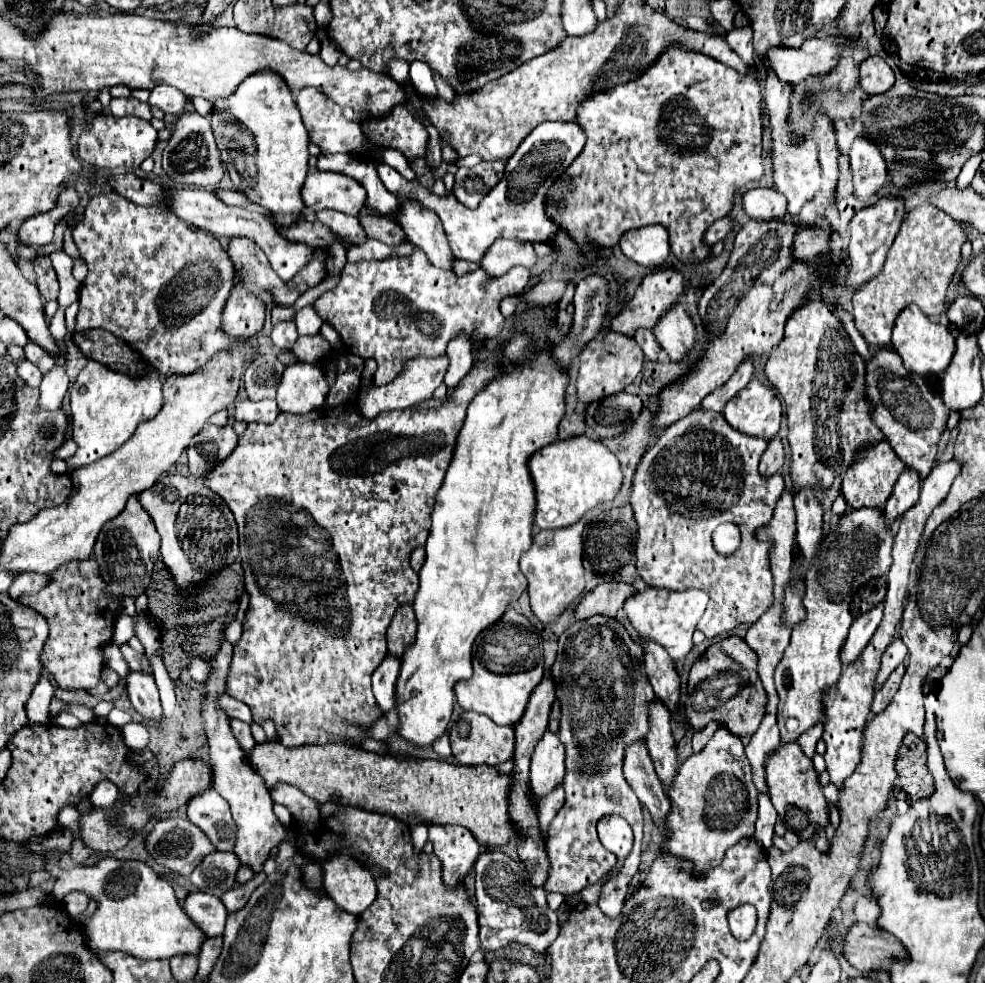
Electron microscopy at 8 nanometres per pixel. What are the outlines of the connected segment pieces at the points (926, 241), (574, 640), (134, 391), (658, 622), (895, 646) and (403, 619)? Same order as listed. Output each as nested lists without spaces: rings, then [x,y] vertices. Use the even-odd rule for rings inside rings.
[[[921,205],[909,211],[887,253],[881,275],[853,293],[855,327],[873,349],[891,345],[891,331],[897,313],[901,313],[901,309],[907,305],[915,303],[927,317],[935,317],[945,309],[947,285],[957,271],[965,241],[965,223],[953,221],[947,213],[941,213],[941,209],[933,205]]]
[[[595,615],[577,621],[565,631],[563,639],[559,637],[559,655],[551,677],[561,703],[559,741],[567,751],[567,773],[563,781],[565,805],[559,809],[547,831],[551,873],[545,891],[571,897],[581,893],[587,885],[609,877],[601,887],[601,911],[609,917],[617,917],[625,905],[629,883],[639,869],[643,839],[641,803],[623,777],[625,749],[631,741],[645,739],[645,733],[649,731],[649,705],[655,701],[653,687],[645,673],[643,649],[617,619]],[[603,815],[623,817],[635,833],[635,847],[621,863],[617,875],[611,875],[617,857],[601,845],[595,831],[595,825]]]
[[[89,361],[71,389],[71,433],[79,449],[67,459],[67,469],[73,471],[95,463],[127,443],[137,425],[149,421],[161,409],[161,387],[163,381],[153,369],[149,369],[145,377],[131,381],[131,377],[125,373],[115,373],[97,361]]]
[[[647,587],[635,593],[631,599],[625,601],[625,615],[631,627],[645,639],[659,643],[673,661],[683,659],[693,649],[693,631],[707,607],[709,595],[701,589],[687,589],[687,591],[667,591],[667,589],[653,589]]]
[[[901,639],[893,641],[885,655],[883,655],[883,661],[881,661],[881,669],[879,669],[879,675],[877,675],[877,687],[881,687],[881,683],[897,669],[897,665],[901,665],[903,661],[907,659],[907,647]]]
[[[403,605],[397,609],[389,629],[387,629],[387,643],[389,643],[389,653],[401,659],[401,653],[415,641],[415,631],[417,631],[417,621],[411,605]]]

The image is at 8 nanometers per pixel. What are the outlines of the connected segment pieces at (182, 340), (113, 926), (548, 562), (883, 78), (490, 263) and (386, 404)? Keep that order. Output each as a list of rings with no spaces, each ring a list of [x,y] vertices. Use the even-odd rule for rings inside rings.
[[[133,173],[115,175],[111,187],[117,193],[113,191],[93,197],[85,209],[83,219],[71,231],[75,245],[89,267],[89,275],[79,289],[75,331],[111,331],[133,345],[161,375],[193,373],[201,369],[217,351],[231,345],[231,339],[221,329],[221,311],[233,289],[233,263],[217,237],[205,231],[189,229],[185,221],[177,221],[177,217],[173,217],[173,213],[169,213],[165,207],[153,207],[165,201],[165,187],[147,179],[139,179]]]
[[[107,857],[93,867],[61,870],[51,897],[61,899],[72,891],[85,891],[99,901],[99,909],[85,921],[85,939],[93,953],[123,951],[139,959],[171,959],[175,955],[199,955],[207,939],[179,905],[171,883],[141,861]]]
[[[575,523],[569,529],[539,531],[533,537],[533,545],[521,557],[521,571],[529,581],[527,593],[531,599],[531,609],[541,623],[553,623],[559,615],[583,595],[583,527],[585,523]]]
[[[869,57],[861,63],[859,67],[861,75],[859,75],[859,85],[867,95],[877,95],[877,93],[885,93],[893,87],[895,83],[895,75],[891,71],[891,67],[881,59],[881,57]]]
[[[501,239],[501,241],[493,243],[493,247],[485,253],[485,257],[481,259],[479,265],[487,273],[499,277],[501,273],[507,273],[511,267],[523,265],[523,267],[531,269],[535,263],[537,263],[537,255],[535,255],[531,243]]]
[[[419,357],[413,361],[407,361],[405,371],[395,381],[391,381],[387,385],[372,387],[374,367],[377,367],[377,364],[373,359],[365,360],[361,376],[361,391],[357,397],[357,411],[361,415],[365,415],[365,419],[373,419],[385,411],[403,411],[403,409],[409,409],[409,407],[423,403],[425,399],[431,399],[433,391],[443,383],[443,375],[447,373],[449,359],[447,357],[437,357],[437,359]]]

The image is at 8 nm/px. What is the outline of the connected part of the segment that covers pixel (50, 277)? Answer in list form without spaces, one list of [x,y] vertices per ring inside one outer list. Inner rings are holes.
[[[37,257],[33,261],[33,267],[35,267],[35,273],[37,273],[37,287],[41,291],[41,297],[45,301],[57,299],[59,281],[57,281],[57,273],[55,273],[55,269],[51,265],[51,259],[49,257]]]

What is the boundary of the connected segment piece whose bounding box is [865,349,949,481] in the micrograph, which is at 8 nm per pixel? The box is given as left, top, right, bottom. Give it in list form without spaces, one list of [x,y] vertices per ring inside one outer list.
[[[879,351],[867,363],[867,397],[875,405],[873,421],[885,433],[889,445],[895,449],[899,459],[919,473],[923,481],[933,465],[937,455],[937,441],[945,431],[945,423],[949,417],[949,409],[945,409],[939,395],[931,393],[925,379],[911,373],[903,367],[901,357],[895,351]]]

